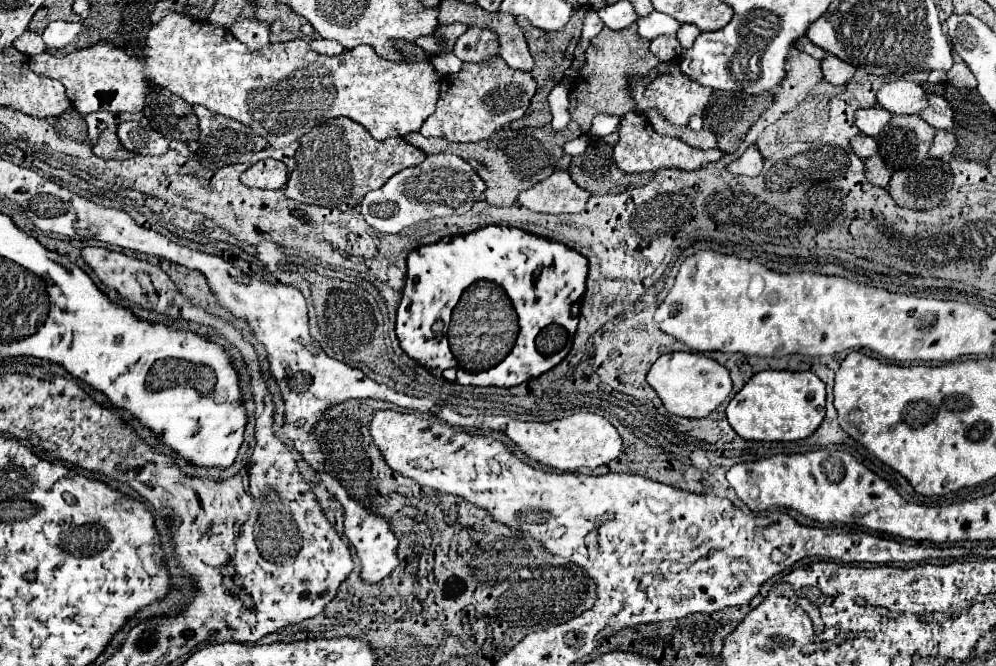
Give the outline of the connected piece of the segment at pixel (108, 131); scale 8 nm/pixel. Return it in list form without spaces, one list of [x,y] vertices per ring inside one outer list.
[[[113,124],[113,126],[109,126],[109,128],[105,128],[105,130],[101,132],[97,144],[93,146],[95,156],[99,156],[99,158],[115,158],[115,160],[119,160],[119,158],[125,160],[125,158],[133,156],[129,150],[125,150],[125,148],[121,146],[115,130],[117,130],[117,126]]]

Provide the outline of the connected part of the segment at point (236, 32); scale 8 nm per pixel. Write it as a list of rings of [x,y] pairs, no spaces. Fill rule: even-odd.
[[[239,18],[233,26],[231,26],[231,34],[241,40],[249,50],[257,50],[257,48],[265,48],[269,46],[269,26],[265,22],[259,20],[247,20],[247,18]]]

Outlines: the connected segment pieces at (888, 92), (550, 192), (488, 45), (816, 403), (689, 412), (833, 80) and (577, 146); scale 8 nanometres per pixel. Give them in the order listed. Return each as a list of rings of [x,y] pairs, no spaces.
[[[907,80],[885,82],[877,92],[877,102],[891,114],[919,114],[927,104],[925,90]]]
[[[553,172],[547,180],[519,194],[519,204],[543,214],[575,214],[583,212],[589,192],[581,190],[567,172]]]
[[[469,28],[455,44],[453,50],[463,62],[481,62],[499,54],[497,36],[483,28]]]
[[[757,372],[729,402],[727,420],[745,440],[791,442],[811,436],[825,418],[825,384],[813,372]]]
[[[677,352],[677,354],[661,356],[651,366],[647,374],[647,382],[657,392],[667,412],[683,418],[709,416],[731,394],[731,386],[733,386],[727,368],[707,358],[705,354],[693,354],[693,352]]]
[[[827,56],[821,62],[821,70],[823,70],[823,78],[835,86],[845,86],[847,80],[855,76],[855,66],[839,60],[837,56]]]
[[[579,136],[579,138],[571,140],[571,142],[567,142],[567,144],[563,146],[565,154],[571,154],[571,156],[583,154],[585,148],[587,148],[587,140],[589,140],[589,136]]]

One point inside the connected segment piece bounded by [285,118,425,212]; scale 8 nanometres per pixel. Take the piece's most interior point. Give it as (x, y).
(339, 162)

